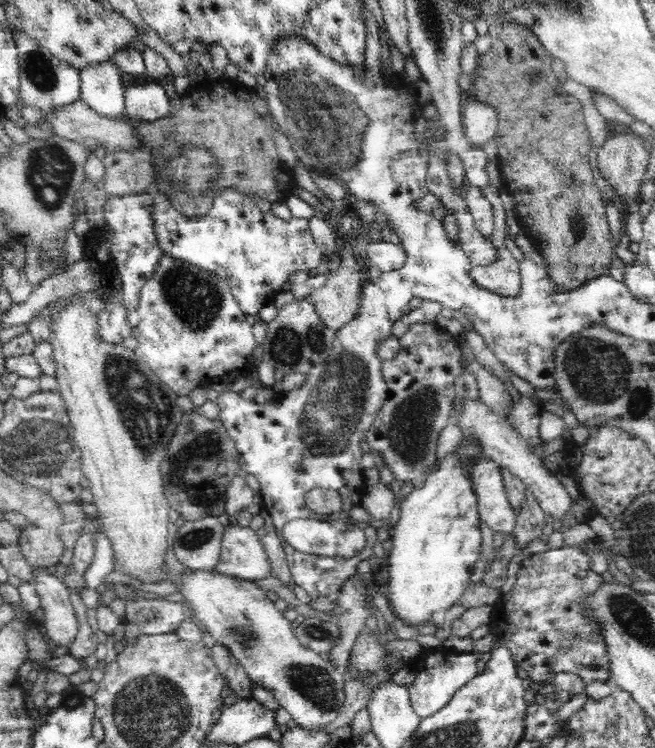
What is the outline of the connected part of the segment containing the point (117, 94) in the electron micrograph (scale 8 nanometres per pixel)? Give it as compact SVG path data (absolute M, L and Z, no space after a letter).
M109 60L81 69L80 99L100 116L122 115L127 88L120 73Z

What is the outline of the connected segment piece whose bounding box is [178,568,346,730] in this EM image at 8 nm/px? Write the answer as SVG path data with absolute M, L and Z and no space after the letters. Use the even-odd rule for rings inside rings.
M206 568L188 570L178 580L180 592L188 598L192 618L204 624L206 630L240 662L248 677L268 690L278 705L292 715L299 728L323 729L333 722L344 706L344 674L330 661L302 646L291 622L266 598L254 581L236 580L235 575L210 574Z

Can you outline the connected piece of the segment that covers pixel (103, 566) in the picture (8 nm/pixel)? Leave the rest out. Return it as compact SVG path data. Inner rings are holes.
M98 530L94 534L95 551L92 562L84 573L85 588L98 588L102 580L112 572L109 564L109 556L112 554L111 544L104 531Z

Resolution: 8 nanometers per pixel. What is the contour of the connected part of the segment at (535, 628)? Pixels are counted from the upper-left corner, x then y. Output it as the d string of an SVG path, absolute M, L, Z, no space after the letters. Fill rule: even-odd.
M562 545L560 548L547 548L544 552L539 552L533 555L529 555L521 562L521 567L517 572L517 580L513 584L512 588L505 595L500 596L498 603L494 603L493 615L491 618L491 625L494 626L496 632L500 635L501 642L504 646L508 647L512 659L515 660L516 666L522 667L528 676L532 679L534 683L545 683L548 680L554 681L554 676L560 672L568 672L574 674L586 683L590 685L595 681L600 681L602 683L607 683L610 679L610 669L609 669L609 658L605 652L605 646L603 644L603 638L601 638L601 630L599 630L599 624L595 624L593 620L589 620L583 612L581 612L581 604L579 602L589 593L596 590L598 586L604 583L602 575L596 573L594 570L590 569L590 556L585 551L580 548L574 548L568 545Z

